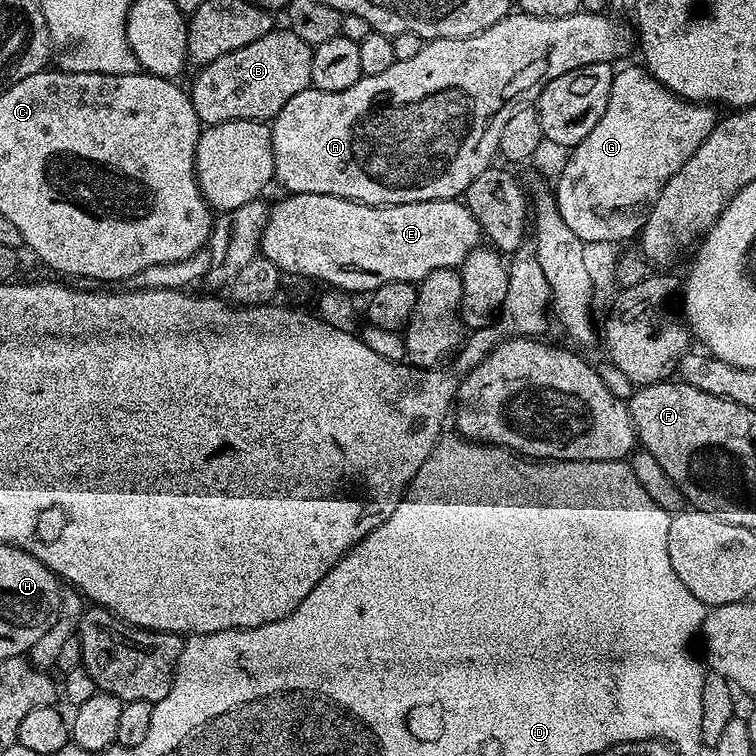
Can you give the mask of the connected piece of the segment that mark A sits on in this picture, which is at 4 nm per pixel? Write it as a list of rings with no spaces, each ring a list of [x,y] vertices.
[[[513,11],[490,30],[482,30],[482,34],[474,34],[466,38],[453,40],[430,40],[425,43],[414,58],[395,60],[390,70],[382,70],[382,74],[361,76],[350,90],[327,92],[311,86],[303,88],[271,121],[272,149],[274,150],[275,183],[281,184],[285,193],[291,194],[330,194],[338,198],[353,200],[359,204],[405,204],[406,202],[426,202],[427,200],[454,200],[463,197],[465,190],[493,163],[492,155],[498,152],[498,138],[502,135],[502,126],[514,110],[531,105],[542,94],[544,87],[554,78],[562,78],[570,70],[578,70],[591,64],[612,64],[620,60],[634,48],[634,32],[631,27],[623,28],[616,20],[611,20],[604,12],[571,12],[568,16],[531,16],[529,12]]]

